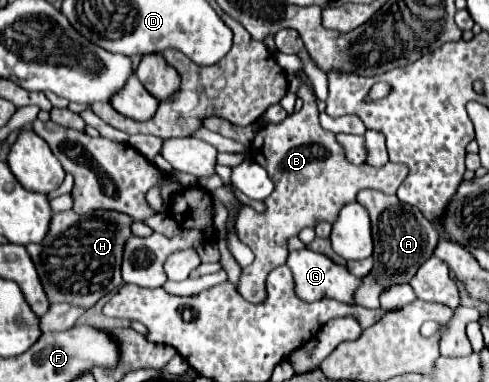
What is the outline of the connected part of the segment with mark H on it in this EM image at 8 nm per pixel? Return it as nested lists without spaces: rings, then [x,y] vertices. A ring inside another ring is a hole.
[[[73,210],[59,212],[53,216],[49,224],[49,232],[45,234],[45,240],[41,244],[27,244],[27,252],[37,268],[37,274],[41,278],[43,290],[49,296],[51,304],[57,302],[67,302],[79,308],[93,308],[105,294],[117,290],[123,280],[121,280],[121,258],[123,258],[123,246],[125,240],[131,236],[129,226],[133,220],[121,212],[109,212],[109,210],[95,210],[85,216],[75,214]]]

